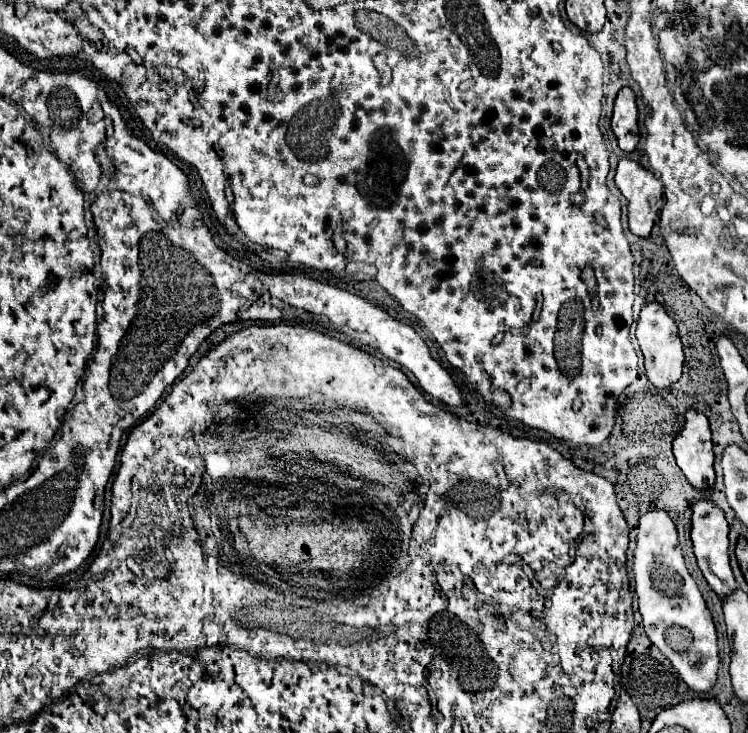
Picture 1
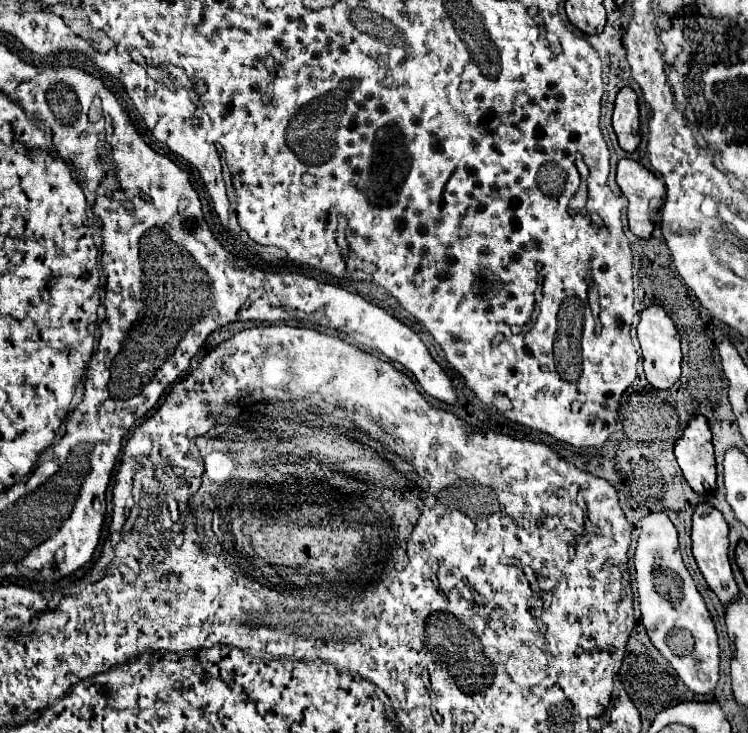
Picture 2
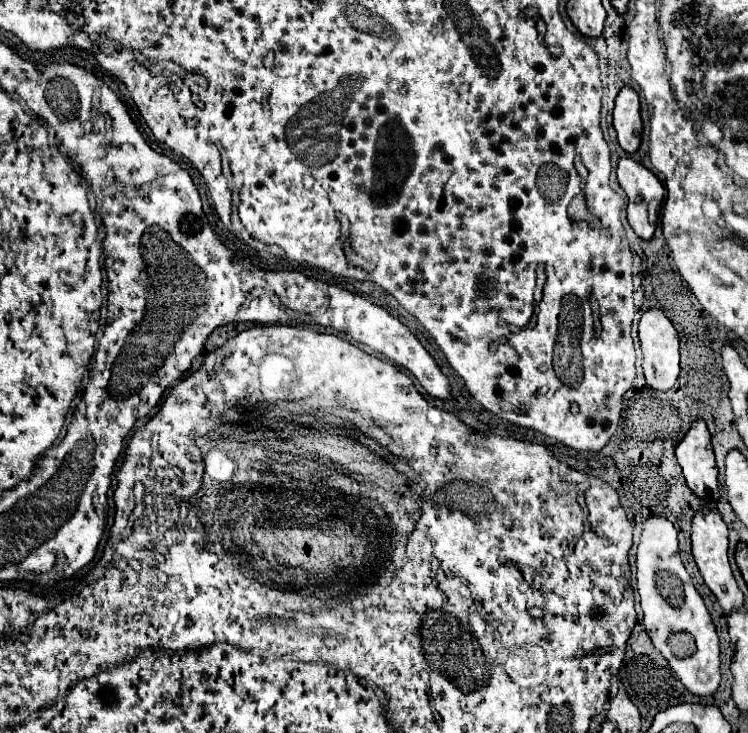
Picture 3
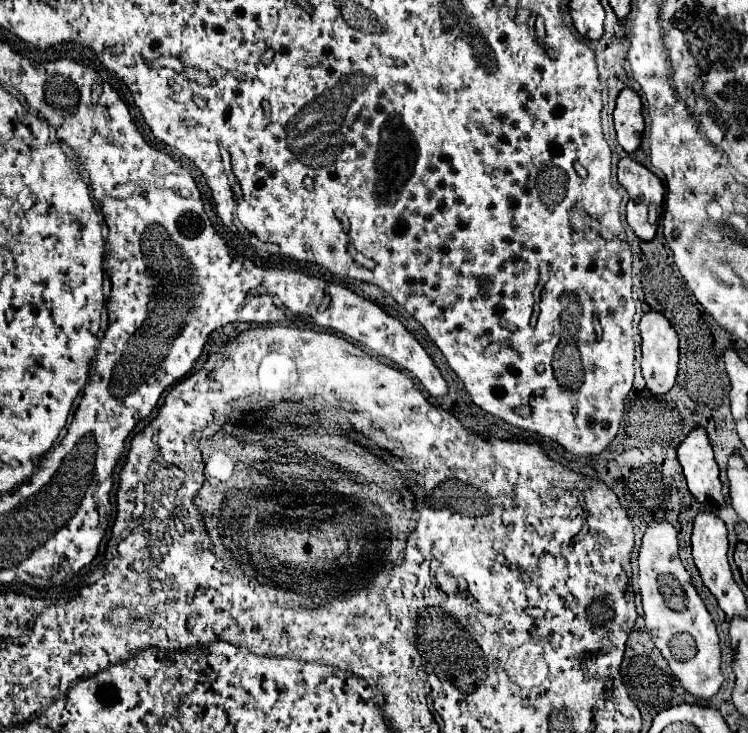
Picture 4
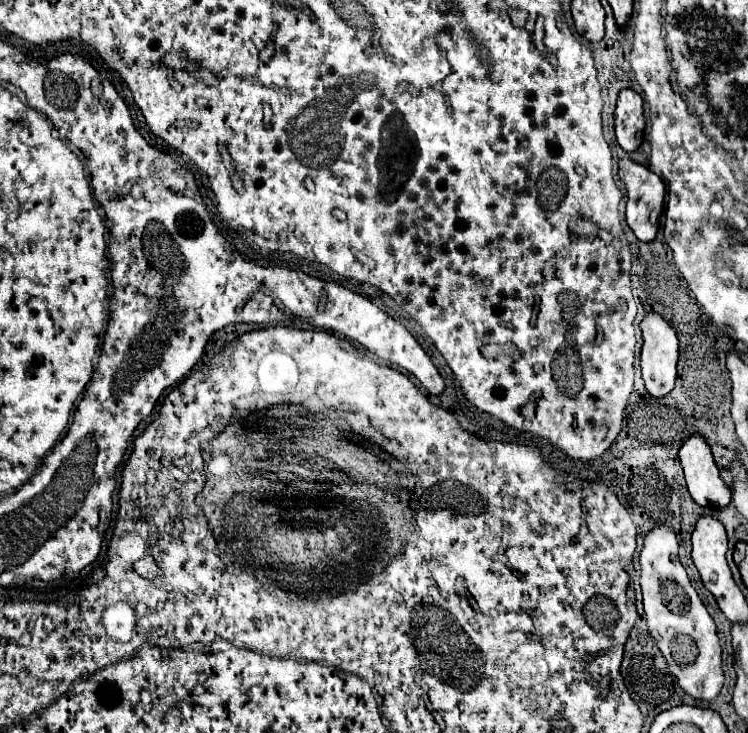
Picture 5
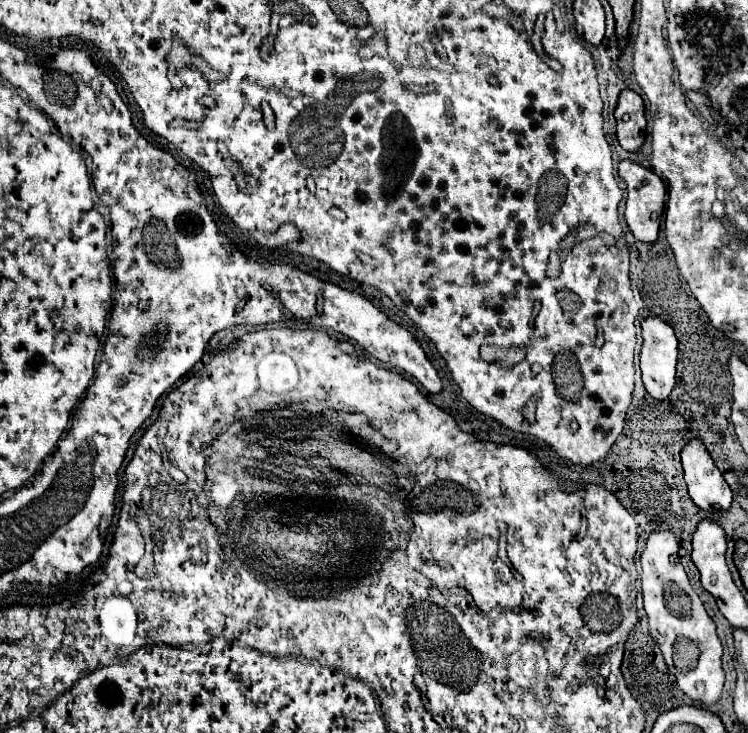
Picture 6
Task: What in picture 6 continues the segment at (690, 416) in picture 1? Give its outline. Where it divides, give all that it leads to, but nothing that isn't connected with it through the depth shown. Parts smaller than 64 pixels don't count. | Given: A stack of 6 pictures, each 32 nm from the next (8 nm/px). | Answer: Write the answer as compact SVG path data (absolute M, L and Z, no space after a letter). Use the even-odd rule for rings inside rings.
M690 440L680 456L688 492L694 504L710 514L730 510L732 490L724 482L720 470L714 466L704 444L700 440Z

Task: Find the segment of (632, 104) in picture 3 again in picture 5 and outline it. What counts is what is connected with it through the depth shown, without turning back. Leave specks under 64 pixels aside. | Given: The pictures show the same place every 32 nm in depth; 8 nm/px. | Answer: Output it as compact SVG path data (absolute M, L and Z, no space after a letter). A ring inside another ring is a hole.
M622 90L614 110L616 138L626 152L634 152L644 140L644 106L642 96L634 90Z

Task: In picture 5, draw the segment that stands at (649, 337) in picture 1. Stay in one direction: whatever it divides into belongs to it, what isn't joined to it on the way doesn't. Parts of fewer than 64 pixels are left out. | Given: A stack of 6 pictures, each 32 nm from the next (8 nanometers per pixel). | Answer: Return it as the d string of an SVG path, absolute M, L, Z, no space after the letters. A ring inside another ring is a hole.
M648 314L640 322L642 328L642 380L646 390L654 398L664 398L676 380L678 362L678 338L674 328L658 314Z

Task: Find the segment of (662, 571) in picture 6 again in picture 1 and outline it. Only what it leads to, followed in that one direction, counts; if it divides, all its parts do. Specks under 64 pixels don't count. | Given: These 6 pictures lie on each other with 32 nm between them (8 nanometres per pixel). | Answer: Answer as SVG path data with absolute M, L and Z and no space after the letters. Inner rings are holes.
M652 510L640 518L634 550L634 578L646 636L672 662L690 690L698 694L712 690L720 664L716 628L710 610L684 564L676 526L664 510Z

